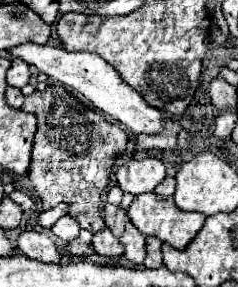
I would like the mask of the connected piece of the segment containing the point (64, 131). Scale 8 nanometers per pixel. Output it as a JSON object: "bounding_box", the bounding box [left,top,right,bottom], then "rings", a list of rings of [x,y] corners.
{"bounding_box":[23,84,125,234],"rings":[[[59,84],[47,86],[45,92],[35,90],[33,94],[25,96],[23,110],[37,116],[29,180],[37,190],[43,208],[47,210],[59,202],[69,202],[69,216],[73,216],[81,228],[93,234],[99,232],[105,226],[99,212],[101,194],[109,184],[113,158],[125,152],[125,130],[85,108],[67,88]]]}

